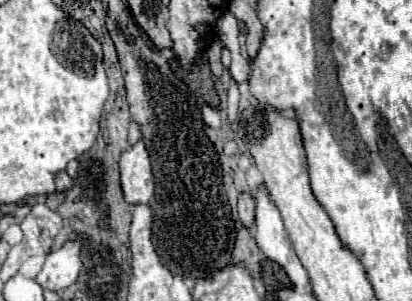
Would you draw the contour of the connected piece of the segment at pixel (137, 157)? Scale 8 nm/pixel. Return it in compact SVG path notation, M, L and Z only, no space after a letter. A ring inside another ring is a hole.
M136 142L120 156L120 184L128 204L146 204L154 196L154 176L144 142Z

